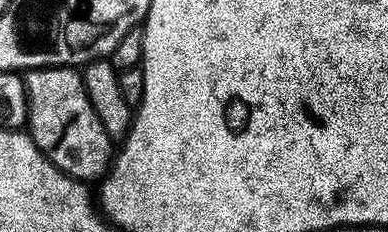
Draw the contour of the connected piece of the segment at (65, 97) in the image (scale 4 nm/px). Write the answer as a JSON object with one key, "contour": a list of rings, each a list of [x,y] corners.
{"contour":[[[48,67],[30,71],[25,81],[30,104],[27,130],[33,143],[40,150],[51,152],[49,157],[54,165],[76,181],[86,182],[105,174],[111,162],[106,148],[110,133],[91,103],[82,75],[72,67]]]}

